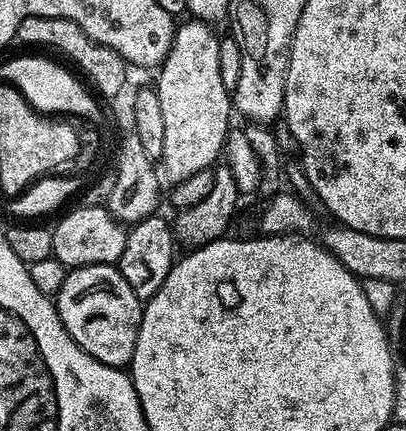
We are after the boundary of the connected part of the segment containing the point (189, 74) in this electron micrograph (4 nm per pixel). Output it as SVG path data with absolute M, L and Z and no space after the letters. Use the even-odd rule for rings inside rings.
M202 21L190 22L178 24L167 62L157 71L157 90L165 124L161 171L171 185L193 177L193 173L208 170L222 156L227 130L233 123L233 99L221 81L219 68L220 36L214 35L211 32L214 30Z

